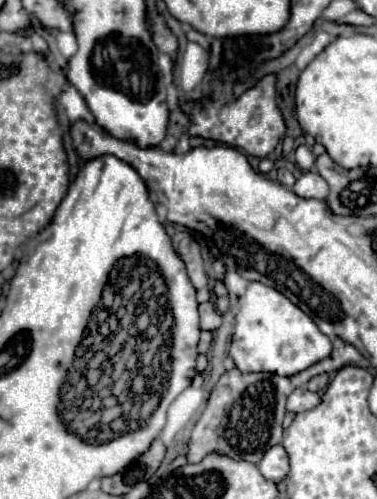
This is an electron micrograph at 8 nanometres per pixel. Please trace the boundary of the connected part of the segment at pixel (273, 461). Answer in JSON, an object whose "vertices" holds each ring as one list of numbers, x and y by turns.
{"vertices":[[275,445,273,449,269,449,269,453,265,453,265,457,259,463,259,471,267,481,273,481,273,483,279,483,281,479,287,477,289,457,283,445]]}

